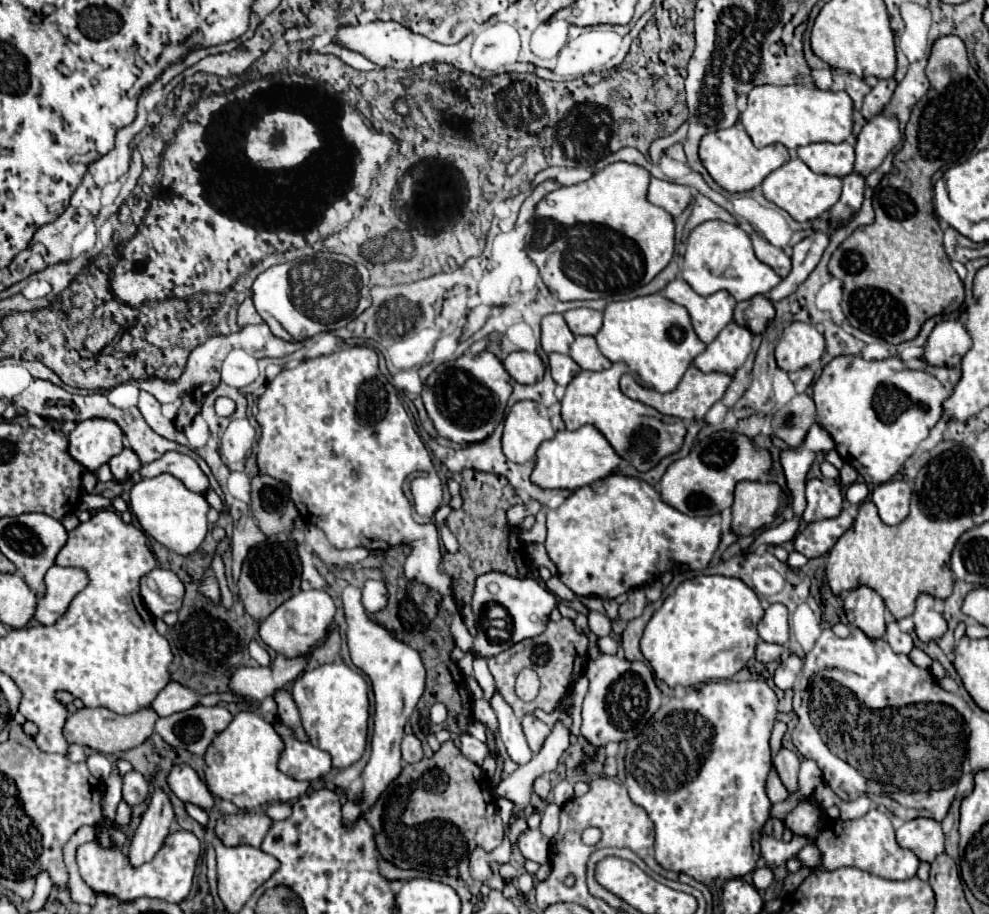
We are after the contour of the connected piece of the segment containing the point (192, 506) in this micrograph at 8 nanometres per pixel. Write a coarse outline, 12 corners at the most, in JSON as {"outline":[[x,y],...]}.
{"outline":[[173,474],[139,480],[129,506],[175,554],[207,536],[207,500]]}

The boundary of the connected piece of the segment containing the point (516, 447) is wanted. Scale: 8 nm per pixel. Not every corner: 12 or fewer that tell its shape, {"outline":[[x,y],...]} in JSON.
{"outline":[[517,402],[503,430],[503,454],[517,464],[535,458],[555,436],[547,408]]}

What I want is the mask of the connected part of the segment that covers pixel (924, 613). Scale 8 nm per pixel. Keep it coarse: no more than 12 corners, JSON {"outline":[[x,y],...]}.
{"outline":[[931,594],[917,596],[915,632],[923,642],[947,632]]}

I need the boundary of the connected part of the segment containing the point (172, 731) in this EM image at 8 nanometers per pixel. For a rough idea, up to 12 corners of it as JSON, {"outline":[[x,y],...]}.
{"outline":[[193,706],[159,718],[155,732],[173,748],[203,756],[233,714]]}

